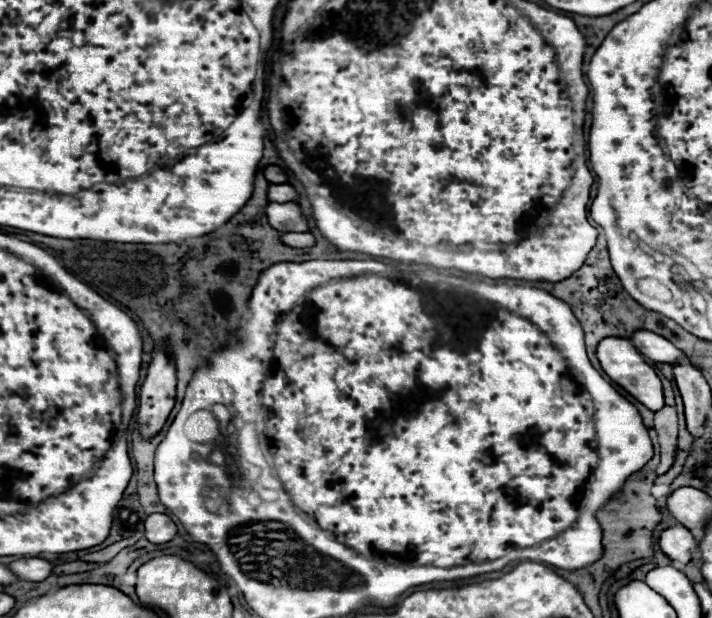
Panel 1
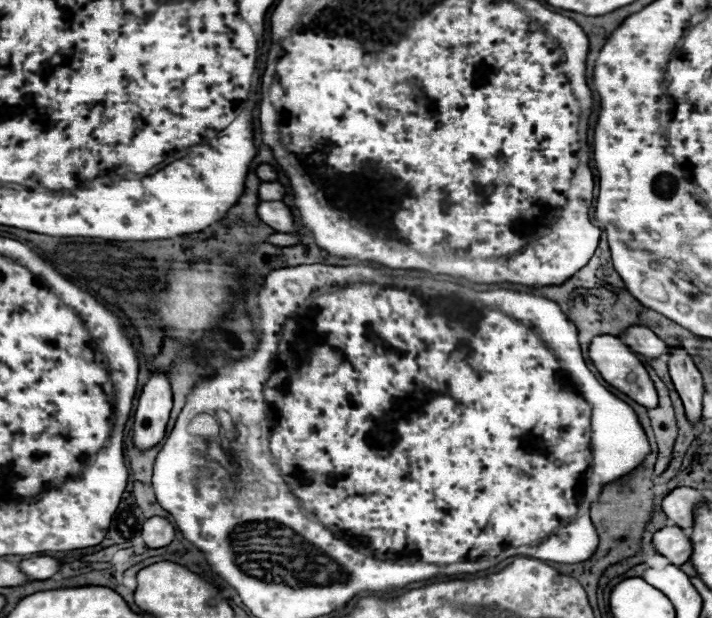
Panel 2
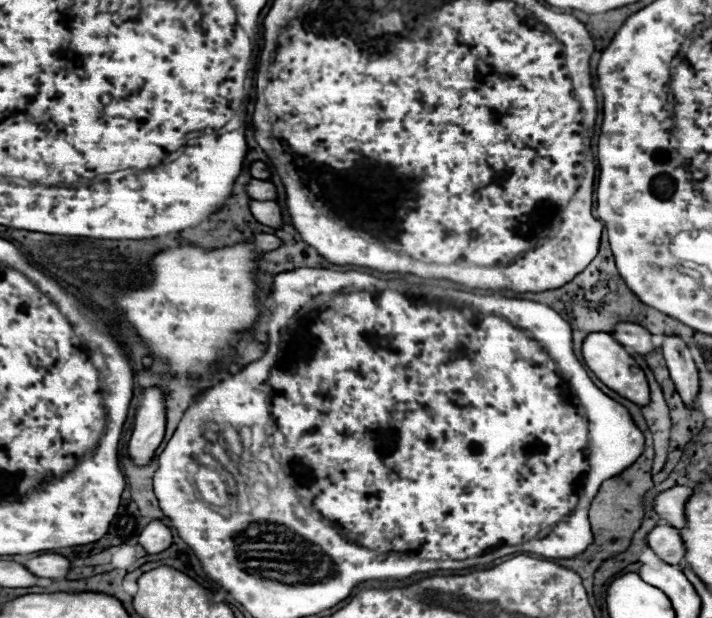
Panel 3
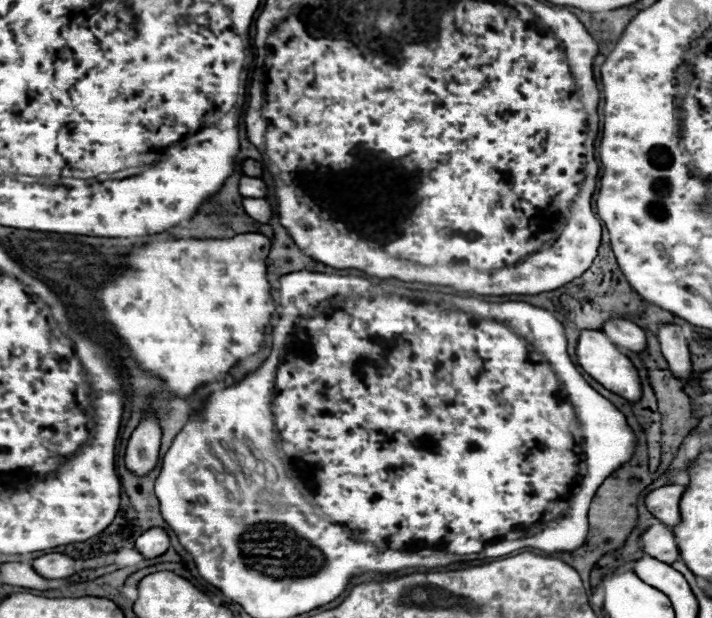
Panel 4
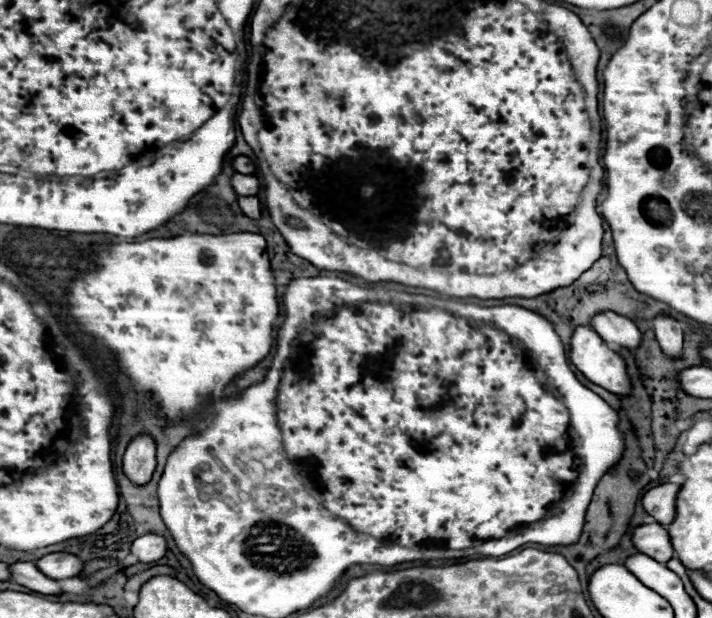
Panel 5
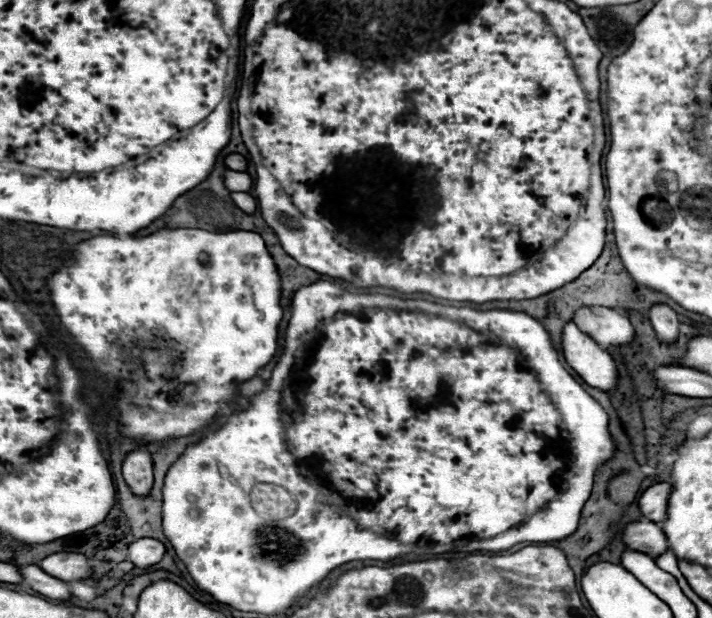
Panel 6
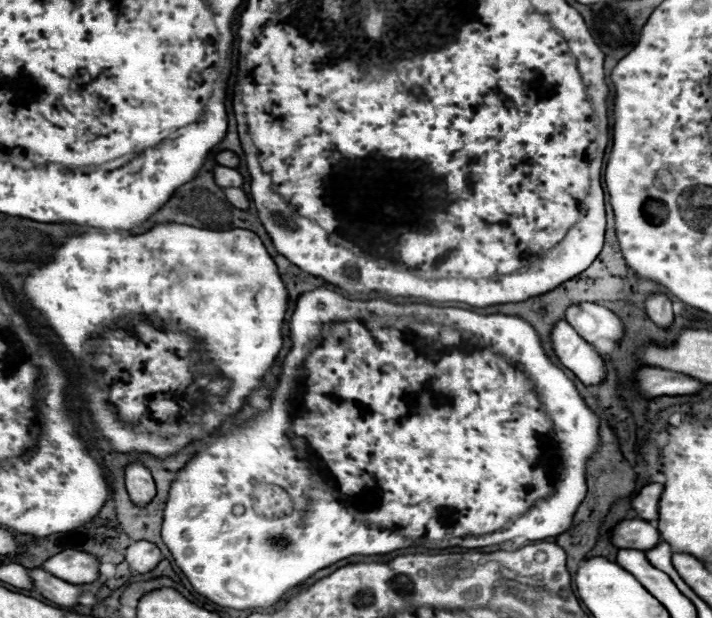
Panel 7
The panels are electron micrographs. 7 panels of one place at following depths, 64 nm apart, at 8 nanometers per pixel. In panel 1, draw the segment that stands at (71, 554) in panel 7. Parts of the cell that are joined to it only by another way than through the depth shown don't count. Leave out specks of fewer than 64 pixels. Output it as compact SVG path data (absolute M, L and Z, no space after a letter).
M22 558L16 562L10 562L8 568L14 576L28 582L42 582L52 574L52 564L40 558Z

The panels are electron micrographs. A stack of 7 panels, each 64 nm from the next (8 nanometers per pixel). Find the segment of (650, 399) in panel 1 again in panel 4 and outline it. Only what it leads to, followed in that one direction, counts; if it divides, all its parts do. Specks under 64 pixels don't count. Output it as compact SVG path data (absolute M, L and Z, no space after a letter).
M582 330L580 334L580 342L578 342L578 348L576 348L576 358L578 358L578 364L596 380L600 382L604 388L608 388L610 392L634 402L634 400L640 400L642 398L642 382L640 382L640 376L638 376L638 370L634 368L632 360L622 354L610 340L604 332L600 330Z

